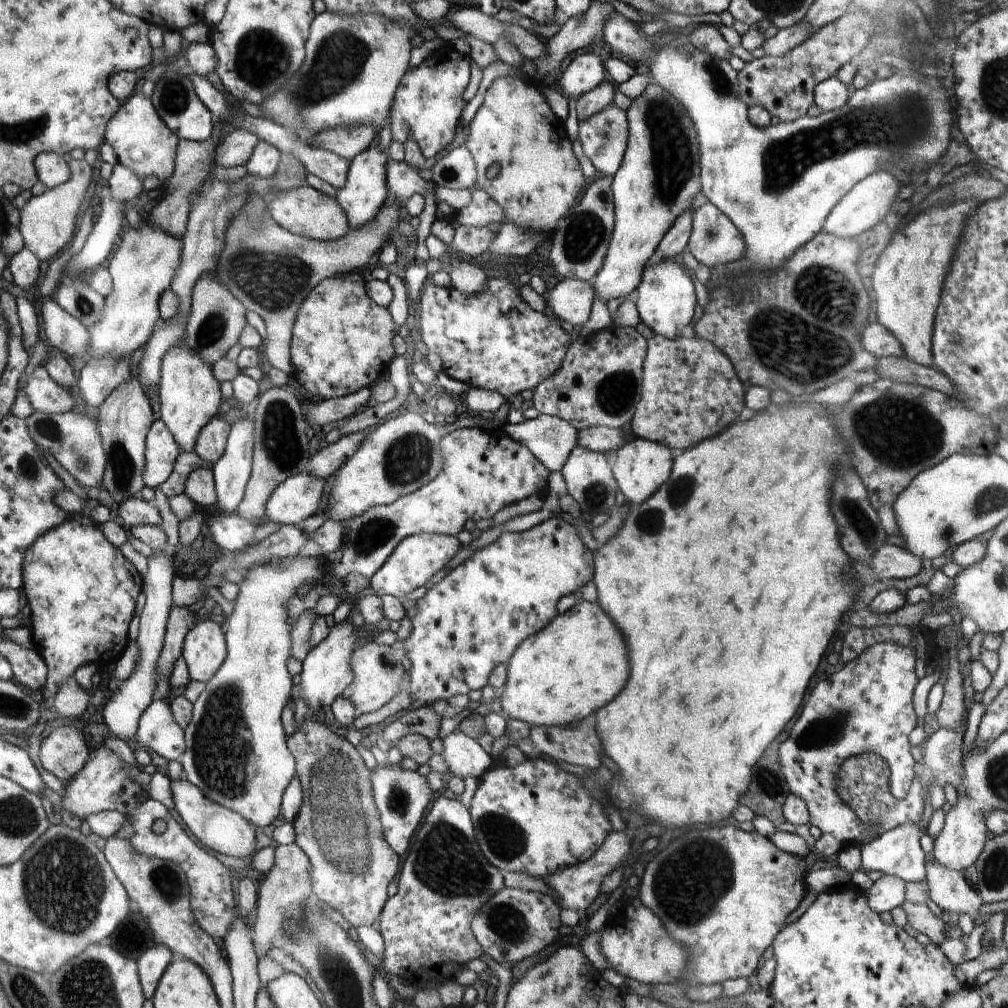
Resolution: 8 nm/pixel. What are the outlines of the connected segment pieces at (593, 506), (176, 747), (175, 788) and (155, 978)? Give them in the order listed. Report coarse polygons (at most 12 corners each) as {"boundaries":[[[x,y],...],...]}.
{"boundaries":[[[576,446],[560,470],[588,519],[621,499],[604,453]],[[173,697],[154,700],[128,743],[179,761],[184,730],[170,712]],[[184,778],[171,780],[180,818],[206,849],[252,857],[255,827]],[[148,947],[138,958],[146,999],[154,998],[173,963],[168,947]]]}

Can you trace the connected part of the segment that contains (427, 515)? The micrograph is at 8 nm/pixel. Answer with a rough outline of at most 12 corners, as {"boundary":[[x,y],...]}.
{"boundary":[[453,430],[436,478],[345,523],[343,581],[404,538],[543,495],[551,475],[501,430]]}

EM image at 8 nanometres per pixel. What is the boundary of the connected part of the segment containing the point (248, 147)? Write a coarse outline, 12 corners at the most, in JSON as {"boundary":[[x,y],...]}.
{"boundary":[[235,128],[216,146],[212,160],[225,169],[246,165],[256,136]]}

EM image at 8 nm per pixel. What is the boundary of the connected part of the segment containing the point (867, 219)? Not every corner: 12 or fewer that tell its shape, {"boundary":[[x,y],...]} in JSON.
{"boundary":[[866,176],[832,208],[822,232],[855,239],[886,218],[900,189]]}

